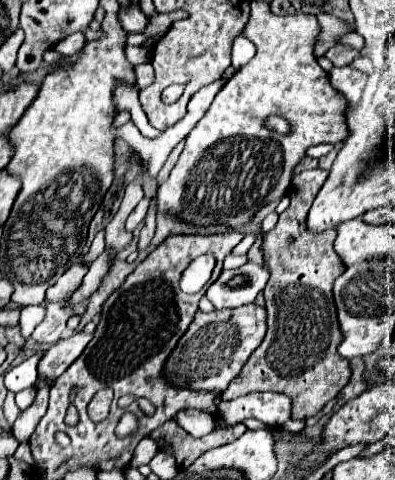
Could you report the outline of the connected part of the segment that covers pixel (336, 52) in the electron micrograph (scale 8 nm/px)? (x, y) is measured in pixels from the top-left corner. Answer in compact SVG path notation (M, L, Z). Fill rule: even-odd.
M337 44L337 46L333 46L331 50L327 50L325 56L327 56L335 66L347 66L357 54L359 54L359 52L357 52L355 48L351 48L351 46L343 46L343 44Z

